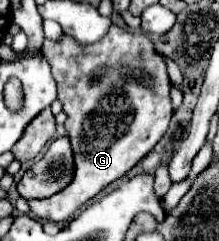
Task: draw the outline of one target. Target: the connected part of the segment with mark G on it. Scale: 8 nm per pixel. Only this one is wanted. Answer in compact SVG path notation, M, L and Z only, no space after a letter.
M116 25L110 27L110 31L102 41L86 47L80 47L66 35L62 35L60 43L46 39L42 45L42 55L46 57L46 61L54 71L54 79L58 83L58 101L62 103L62 109L68 115L64 127L72 141L76 173L74 181L66 189L52 195L50 199L30 199L28 205L30 213L36 215L38 219L60 223L72 217L72 213L78 207L82 207L86 201L98 195L106 185L110 185L112 181L120 179L126 171L130 171L164 137L172 117L170 77L162 57L154 49L154 43L144 33L138 31L132 33Z

